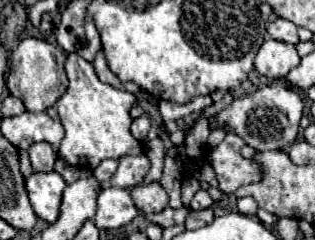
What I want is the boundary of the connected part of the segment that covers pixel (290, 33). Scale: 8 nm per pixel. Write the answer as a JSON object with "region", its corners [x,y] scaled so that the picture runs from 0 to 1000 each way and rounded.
{"region":[[[879,79],[867,96],[848,104],[848,138],[879,163],[879,171],[898,171],[898,179],[924,179],[924,188],[943,188],[949,163],[943,163],[943,113],[911,88],[911,79]]]}

